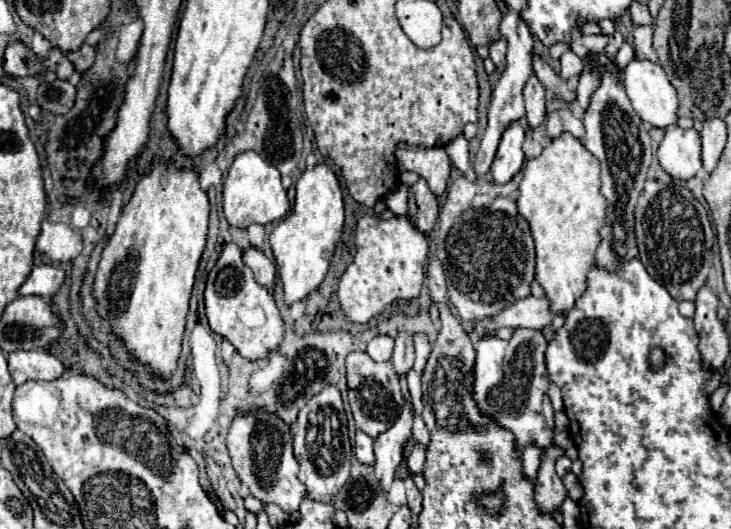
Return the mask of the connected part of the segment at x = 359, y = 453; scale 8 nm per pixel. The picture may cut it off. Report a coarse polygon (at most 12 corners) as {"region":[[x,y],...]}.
{"region":[[361,430],[355,436],[355,456],[363,464],[373,464],[373,438]]}

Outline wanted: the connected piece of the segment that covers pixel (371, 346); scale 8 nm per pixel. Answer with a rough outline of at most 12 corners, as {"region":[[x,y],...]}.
{"region":[[375,336],[367,342],[367,354],[385,362],[393,352],[391,336]]}

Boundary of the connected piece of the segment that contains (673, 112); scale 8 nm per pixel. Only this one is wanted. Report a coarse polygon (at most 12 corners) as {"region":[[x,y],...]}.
{"region":[[657,62],[625,66],[625,92],[643,122],[677,120],[677,94]]}

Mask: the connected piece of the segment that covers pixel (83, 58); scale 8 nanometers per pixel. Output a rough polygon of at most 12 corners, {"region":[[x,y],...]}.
{"region":[[83,44],[69,52],[69,60],[77,72],[91,68],[97,48]]}

